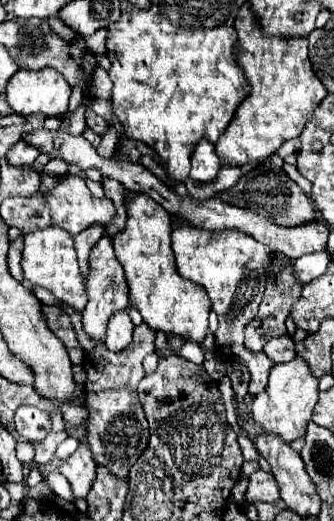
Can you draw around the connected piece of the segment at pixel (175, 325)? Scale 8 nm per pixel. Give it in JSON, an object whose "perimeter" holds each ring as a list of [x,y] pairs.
{"perimeter":[[[133,193],[127,199],[127,227],[113,237],[115,255],[125,271],[129,287],[129,307],[137,309],[153,331],[183,337],[183,341],[203,343],[211,301],[197,283],[185,281],[175,269],[171,251],[171,215],[151,197]]]}

